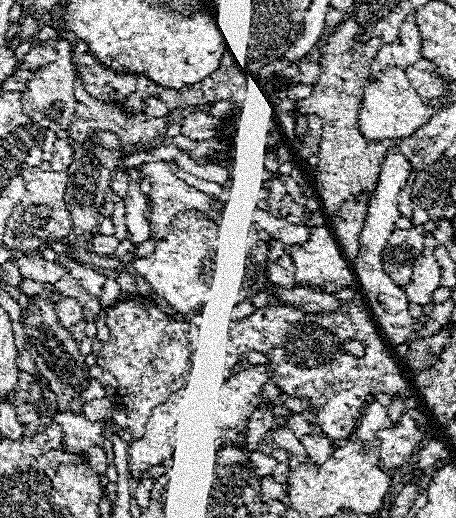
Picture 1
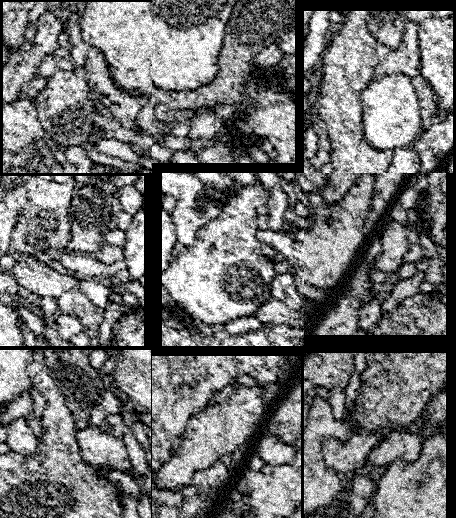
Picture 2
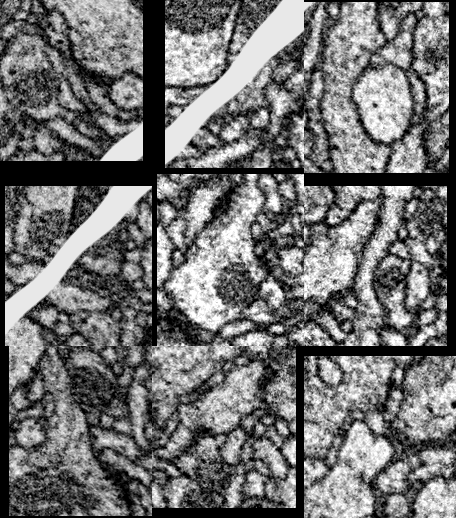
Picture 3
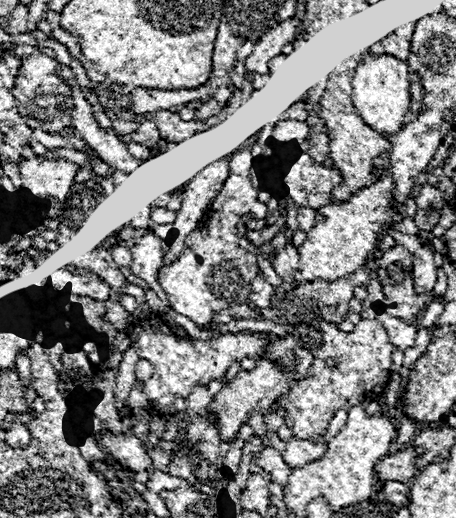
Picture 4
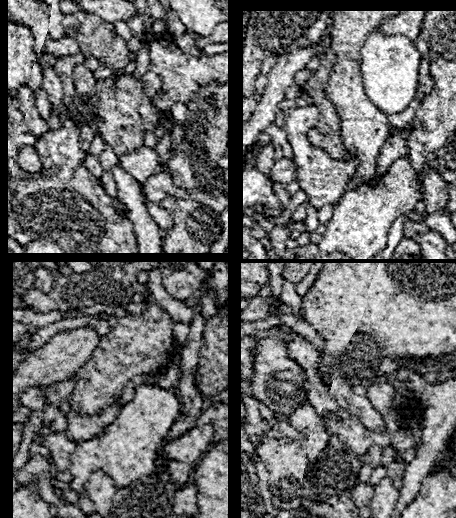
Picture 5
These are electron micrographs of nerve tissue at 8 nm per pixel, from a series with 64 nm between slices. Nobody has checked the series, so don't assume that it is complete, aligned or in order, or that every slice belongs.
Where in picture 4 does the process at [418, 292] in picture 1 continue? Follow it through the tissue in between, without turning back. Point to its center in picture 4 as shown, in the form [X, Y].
[425, 272]

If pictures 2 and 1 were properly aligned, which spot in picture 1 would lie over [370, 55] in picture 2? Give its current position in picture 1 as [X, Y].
[366, 43]

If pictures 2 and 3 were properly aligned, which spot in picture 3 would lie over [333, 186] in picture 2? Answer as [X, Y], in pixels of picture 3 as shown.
[332, 213]

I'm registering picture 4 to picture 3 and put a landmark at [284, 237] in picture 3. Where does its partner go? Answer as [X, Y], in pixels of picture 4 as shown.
[272, 229]

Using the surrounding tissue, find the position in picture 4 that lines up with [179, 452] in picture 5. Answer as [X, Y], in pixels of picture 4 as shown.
[396, 472]

